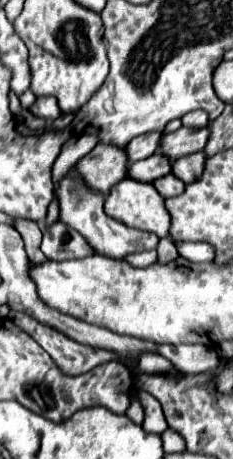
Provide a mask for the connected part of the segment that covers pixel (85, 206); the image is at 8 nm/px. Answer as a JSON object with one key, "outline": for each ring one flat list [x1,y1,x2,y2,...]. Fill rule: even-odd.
{"outline":[[77,166,69,168,69,172,59,182,55,194,57,194,57,202,59,202,59,220,63,224,71,226,75,232,83,234,83,238,87,238,87,242,99,254,109,256,109,258,123,258,125,254,131,254,131,252,143,252,143,250,155,250,157,248,157,242,159,242,157,234,137,230,137,228,129,228,123,222,105,214,105,210,103,210,105,196,99,194,99,190,91,190,81,180,81,176,77,172]]}

